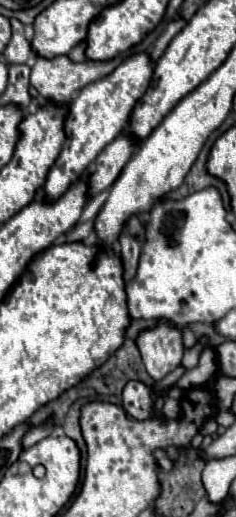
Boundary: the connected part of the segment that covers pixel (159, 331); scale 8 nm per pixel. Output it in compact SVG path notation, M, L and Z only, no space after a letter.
M164 320L154 330L142 332L136 344L142 354L144 366L154 380L162 380L182 362L182 334Z

